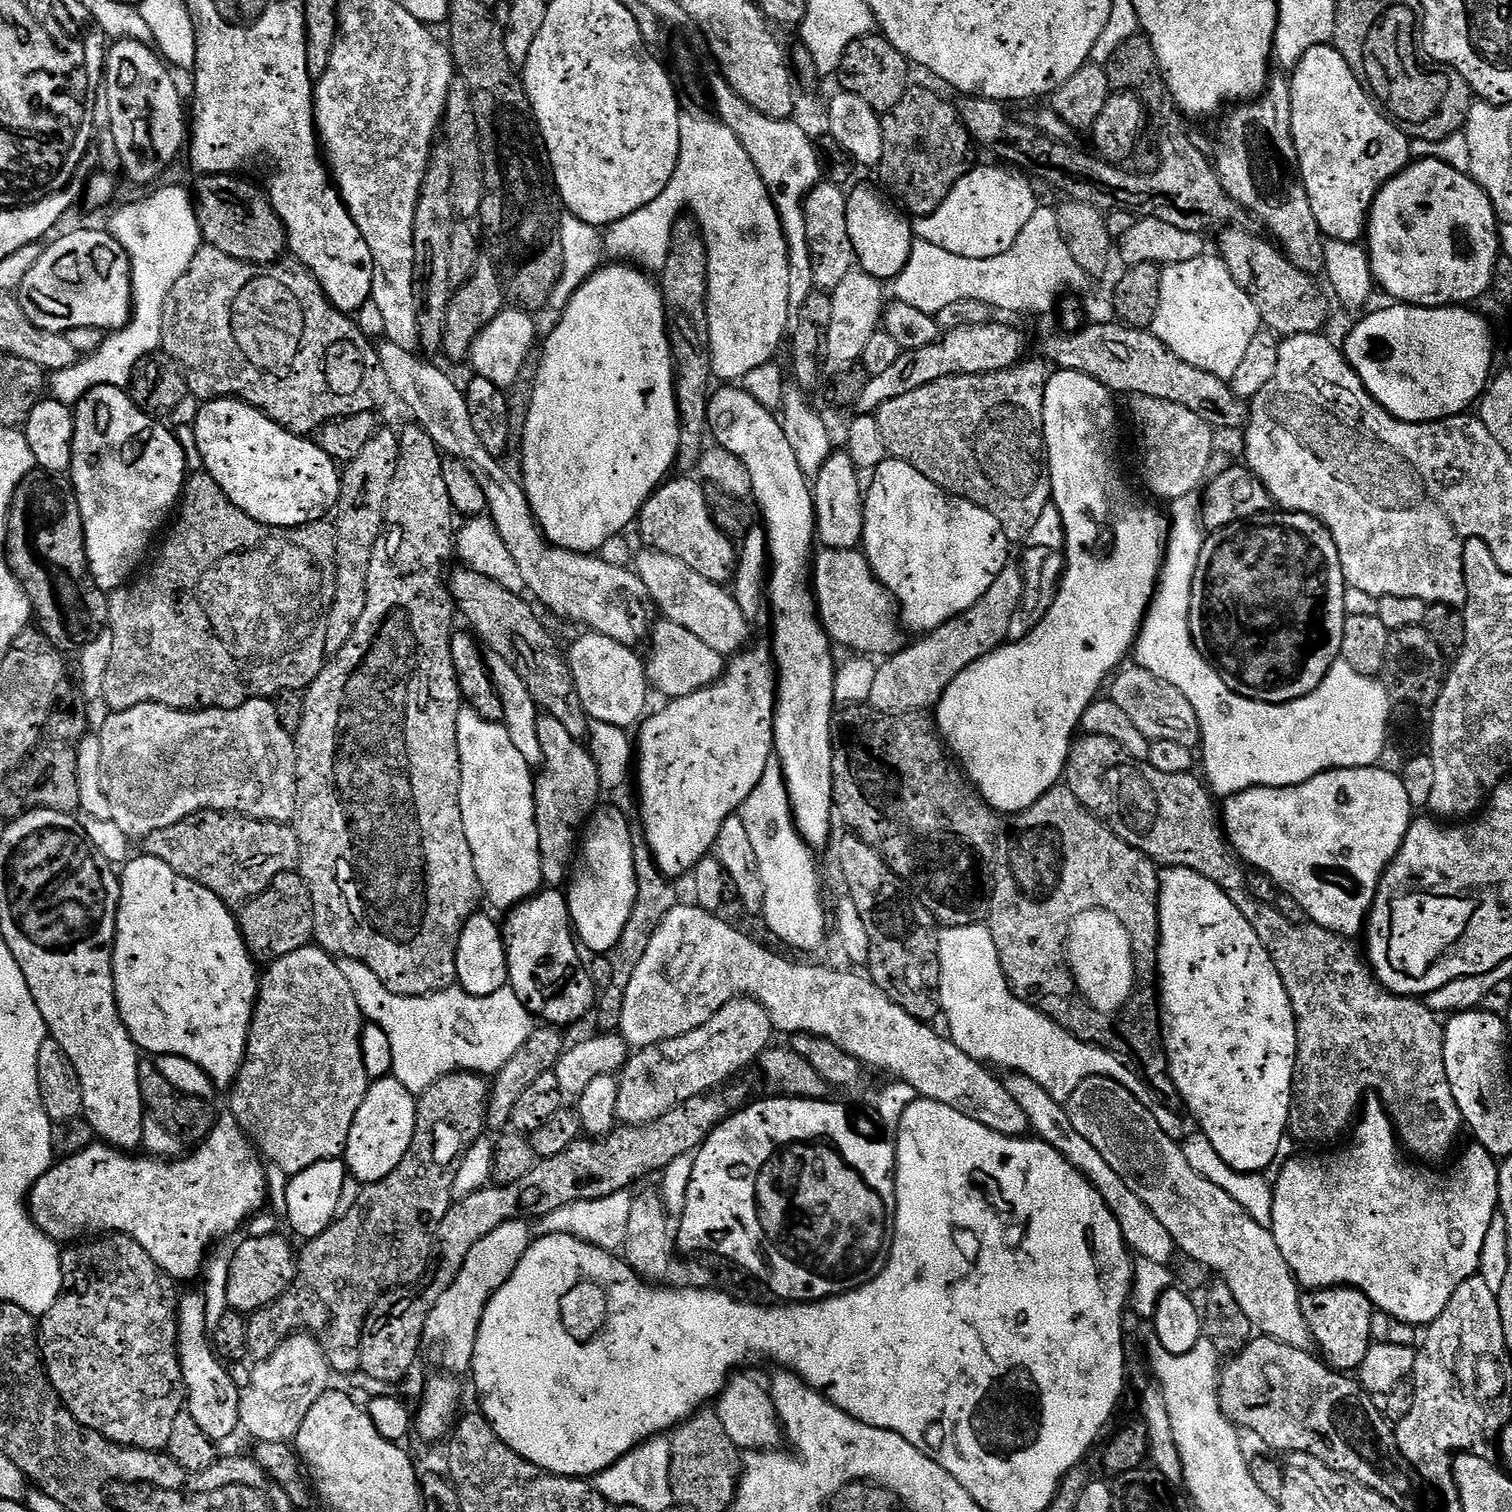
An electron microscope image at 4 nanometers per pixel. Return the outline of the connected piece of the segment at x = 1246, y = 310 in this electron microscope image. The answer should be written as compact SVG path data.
M1205 254L1190 262L1167 265L1160 273L1162 290L1158 314L1154 314L1151 331L1182 362L1198 366L1218 378L1231 381L1254 334L1262 331L1258 306L1234 282L1230 270L1216 254Z

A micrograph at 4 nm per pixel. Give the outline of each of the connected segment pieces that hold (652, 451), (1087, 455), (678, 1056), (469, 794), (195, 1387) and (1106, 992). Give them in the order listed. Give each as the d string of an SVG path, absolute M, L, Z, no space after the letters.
M608 262L599 267L595 273L569 299L564 311L559 313L556 329L548 336L548 341L544 344L544 353L540 356L540 368L535 369L536 385L534 386L534 398L530 402L530 414L526 418L526 430L524 431L524 445L522 446L522 458L524 459L524 475L522 483L524 485L524 493L528 496L528 501L532 507L532 512L536 515L536 523L540 525L544 536L552 544L556 544L559 548L565 548L571 552L582 552L585 554L599 553L600 547L606 542L610 542L610 538L621 535L624 528L633 527L634 521L639 517L642 506L648 501L657 488L669 479L672 463L678 460L680 456L680 415L678 414L678 406L676 405L676 374L672 362L672 344L668 340L668 317L664 315L664 295L660 293L659 283L649 273L633 266L628 262Z
M1056 370L1049 375L1048 385L1046 386L1046 398L1044 399L1044 447L1046 449L1046 459L1048 462L1048 469L1050 470L1050 478L1052 479L1052 503L1058 506L1058 512L1062 514L1062 522L1064 523L1064 547L1062 553L1064 555L1064 572L1060 579L1059 588L1053 598L1053 605L1050 606L1045 617L1038 622L1038 626L1033 628L1033 632L1028 637L1022 638L1016 643L1005 642L999 648L995 648L990 654L986 654L986 658L978 658L978 662L974 662L974 666L966 666L966 670L962 670L962 674L958 674L958 678L954 678L954 682L950 682L950 686L946 686L946 694L942 694L942 698L936 703L934 709L934 723L947 747L950 749L951 755L958 761L963 773L972 781L973 788L980 793L980 797L995 808L1000 814L1019 814L1025 812L1030 806L1034 806L1034 802L1038 802L1038 798L1042 798L1042 794L1046 794L1050 789L1057 787L1061 783L1064 775L1064 767L1068 764L1068 752L1072 749L1074 737L1077 735L1078 729L1081 727L1084 712L1091 706L1092 701L1101 695L1100 687L1125 663L1124 659L1129 659L1130 653L1133 651L1136 643L1136 638L1140 634L1140 628L1144 625L1144 617L1148 615L1148 607L1152 605L1152 596L1156 593L1156 581L1160 578L1160 568L1164 564L1164 550L1168 546L1168 529L1170 527L1170 520L1167 515L1164 516L1152 504L1147 504L1140 496L1135 496L1132 493L1130 485L1124 481L1124 472L1120 469L1120 460L1116 457L1116 404L1113 393L1109 392L1106 386L1099 384L1094 378L1090 378L1081 372L1066 372L1063 370Z
M738 996L726 1002L718 1014L714 1014L702 1026L690 1030L690 1034L682 1034L678 1038L664 1040L649 1048L633 1051L623 1068L618 1073L618 1104L616 1118L621 1125L652 1124L662 1114L670 1114L670 1110L682 1108L686 1101L695 1096L702 1096L727 1085L743 1068L757 1063L773 1043L774 1029L770 1016L759 1002L750 996Z
M461 707L458 714L458 754L462 782L460 805L462 826L466 830L466 842L470 842L470 854L474 854L474 870L478 870L478 882L483 899L496 908L511 910L523 900L541 891L546 877L542 874L542 858L538 846L534 770L522 758L522 754L510 742L510 734L503 723L486 722L470 707Z
M203 1291L184 1292L180 1298L180 1365L184 1375L186 1411L202 1426L214 1442L228 1440L241 1427L239 1404L241 1389L223 1368L221 1357L214 1351L210 1329L206 1322L206 1304Z
M1091 908L1072 919L1068 931L1068 964L1072 968L1072 977L1076 980L1076 989L1100 1012L1119 1013L1124 1005L1132 999L1138 984L1136 956L1132 953L1130 934L1126 926L1116 917L1116 913L1101 908Z

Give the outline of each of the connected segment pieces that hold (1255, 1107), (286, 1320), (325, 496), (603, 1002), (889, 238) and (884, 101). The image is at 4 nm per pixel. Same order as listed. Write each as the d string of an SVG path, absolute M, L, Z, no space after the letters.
M1164 868L1160 872L1160 951L1156 953L1158 965L1158 1007L1160 1009L1160 1034L1164 1052L1168 1056L1168 1075L1172 1077L1178 1094L1184 1099L1187 1115L1196 1119L1195 1127L1210 1138L1210 1146L1218 1150L1218 1158L1235 1172L1263 1173L1272 1163L1277 1163L1280 1143L1288 1132L1288 1115L1292 1105L1292 1075L1296 1065L1296 1019L1286 994L1286 986L1266 950L1262 938L1254 934L1254 926L1246 922L1242 910L1230 902L1230 898L1210 878L1202 878L1189 868Z
M451 1072L448 1076L438 1078L438 1082L434 1082L434 1086L430 1086L430 1090L419 1093L416 1102L414 1138L410 1142L410 1150L406 1150L406 1158L402 1158L402 1162L398 1162L395 1170L386 1178L382 1178L380 1184L363 1185L359 1189L361 1192L357 1194L356 1201L352 1205L349 1203L343 1209L342 1214L337 1215L336 1221L325 1232L318 1234L318 1238L307 1241L303 1245L304 1249L299 1249L298 1259L296 1261L296 1277L292 1279L292 1284L288 1287L288 1291L282 1293L273 1304L267 1304L265 1308L260 1308L257 1312L251 1313L247 1317L248 1330L246 1332L246 1346L248 1347L248 1355L253 1361L259 1362L270 1358L282 1346L288 1336L293 1336L296 1333L308 1333L310 1336L315 1337L317 1343L320 1344L333 1373L338 1374L338 1372L343 1372L343 1374L349 1374L359 1369L362 1330L364 1329L366 1318L372 1313L372 1307L376 1305L380 1297L385 1296L388 1292L404 1290L415 1284L424 1275L424 1271L428 1269L428 1265L432 1259L432 1243L436 1237L436 1231L442 1222L442 1218L446 1218L446 1214L451 1210L454 1203L452 1187L454 1186L454 1178L460 1165L460 1159L464 1157L466 1150L472 1147L473 1142L481 1139L485 1135L489 1089L489 1081L479 1072Z
M225 398L199 405L200 413L194 419L198 451L202 453L204 471L222 486L226 498L250 518L275 528L300 528L316 520L325 519L340 501L341 469L337 461L325 454L315 439L296 436L278 426L264 412L259 412L244 400Z
M636 826L632 829L632 845L634 846L634 878L638 886L638 894L634 898L634 906L630 910L630 922L622 929L622 938L612 947L610 959L612 959L612 973L608 976L608 985L602 988L598 996L598 1007L594 1017L600 1023L599 1031L604 1034L612 1034L620 1027L622 1018L622 1002L626 998L626 986L630 986L630 978L634 978L634 970L638 970L638 962L642 962L642 954L646 954L646 946L650 946L650 938L654 938L654 930L674 910L678 903L676 888L669 877L662 874L662 870L656 864L654 854L650 846L644 840L643 827Z
M860 184L847 193L846 225L852 242L857 265L868 275L881 282L893 281L909 261L914 239L914 228L905 213L889 200L887 193Z
M869 34L850 42L846 54L840 63L838 79L839 87L850 94L858 94L865 102L881 114L890 111L898 102L902 102L902 94L906 94L910 87L908 81L910 62L890 41L880 34Z

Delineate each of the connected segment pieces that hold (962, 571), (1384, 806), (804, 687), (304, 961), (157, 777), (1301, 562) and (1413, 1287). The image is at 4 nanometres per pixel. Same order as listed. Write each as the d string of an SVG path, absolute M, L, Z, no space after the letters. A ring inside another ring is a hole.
M883 460L871 476L872 485L867 485L864 497L864 557L896 600L903 627L909 633L916 632L912 634L930 633L950 618L970 610L970 606L994 586L994 578L1009 567L1010 541L990 510L960 496L951 496L906 462Z
M1384 766L1370 768L1332 768L1328 772L1318 774L1306 782L1297 784L1294 788L1251 788L1227 797L1222 804L1222 823L1224 834L1232 848L1244 861L1249 869L1257 868L1264 876L1269 876L1302 911L1311 923L1322 926L1331 932L1338 932L1341 936L1356 938L1365 931L1369 912L1376 897L1376 891L1388 864L1398 854L1402 842L1406 838L1406 830L1412 825L1414 809L1410 797L1406 794L1406 786L1402 786L1399 775L1395 771L1387 772Z
M722 386L719 387L712 395L710 406L708 407L708 427L711 437L715 443L728 452L740 458L748 468L752 478L752 498L755 502L757 511L762 514L762 524L766 529L767 553L770 561L770 573L766 584L766 598L770 607L772 606L772 628L774 636L770 639L772 647L773 661L777 669L777 695L775 706L775 742L773 744L774 754L783 768L784 781L787 784L788 800L791 802L792 816L799 830L800 836L814 850L824 847L827 842L831 841L833 828L831 826L831 806L833 804L833 748L832 748L832 717L836 713L836 703L834 698L834 682L836 681L836 661L832 654L834 649L831 637L825 631L823 624L819 621L819 613L816 611L815 595L808 587L811 573L812 557L816 546L816 505L813 502L810 482L801 466L798 465L798 458L791 449L790 442L787 441L786 432L783 423L776 417L775 413L766 409L760 402L756 401L750 393L740 386Z
M309 946L294 950L294 954L280 956L271 961L263 969L260 978L260 992L256 996L256 1009L252 1015L252 1025L248 1031L248 1045L240 1072L236 1075L236 1082L230 1089L232 1104L230 1110L234 1118L238 1118L238 1126L248 1135L249 1141L255 1144L261 1157L271 1167L281 1168L285 1177L290 1178L306 1166L314 1166L314 1162L339 1160L343 1157L344 1147L350 1138L350 1126L354 1126L354 1114L358 1114L358 1106L362 1106L362 1098L368 1093L368 1071L364 1065L364 1012L358 1006L358 998L354 998L354 990L350 990L350 982L346 982L346 974L342 974L337 957L324 951L319 946Z
M271 699L251 700L237 708L201 708L181 710L167 708L161 704L143 704L130 710L112 712L109 720L98 729L100 755L98 757L99 775L102 777L106 802L110 802L110 814L123 834L133 841L143 841L144 837L154 834L154 830L166 830L182 818L190 818L195 812L238 812L255 820L270 820L274 824L288 824L296 814L296 742L294 736L282 728L278 720L275 703Z
M1273 510L1263 512L1252 520L1243 520L1237 524L1226 526L1222 530L1211 533L1202 546L1202 558L1198 558L1198 570L1194 574L1194 594L1190 602L1190 630L1196 649L1200 651L1205 660L1209 660L1213 668L1219 672L1220 677L1242 698L1257 700L1263 704L1288 704L1291 700L1302 698L1310 694L1320 685L1322 678L1341 659L1342 630L1344 618L1348 615L1346 610L1346 590L1348 585L1344 582L1342 562L1338 558L1338 546L1334 546L1334 538L1323 522L1313 516L1301 512L1285 512Z
M1375 1094L1365 1096L1364 1103L1358 1113L1358 1119L1354 1124L1356 1137L1345 1148L1337 1152L1324 1152L1321 1156L1296 1156L1288 1160L1284 1165L1279 1165L1280 1173L1274 1176L1272 1197L1274 1198L1274 1214L1272 1215L1272 1237L1278 1242L1278 1250L1282 1250L1282 1258L1290 1266L1296 1283L1305 1289L1314 1288L1338 1288L1347 1286L1357 1288L1362 1294L1366 1294L1373 1309L1385 1312L1393 1321L1404 1324L1421 1324L1427 1326L1433 1324L1446 1310L1446 1302L1450 1302L1454 1290L1466 1282L1466 1278L1477 1275L1480 1271L1480 1255L1482 1254L1482 1242L1486 1242L1486 1230L1490 1230L1490 1222L1498 1214L1500 1207L1500 1164L1497 1157L1491 1156L1481 1144L1469 1143L1470 1146L1456 1160L1456 1165L1449 1172L1435 1172L1435 1167L1421 1166L1413 1162L1402 1151L1402 1145L1392 1126L1392 1120L1384 1108L1384 1103Z

